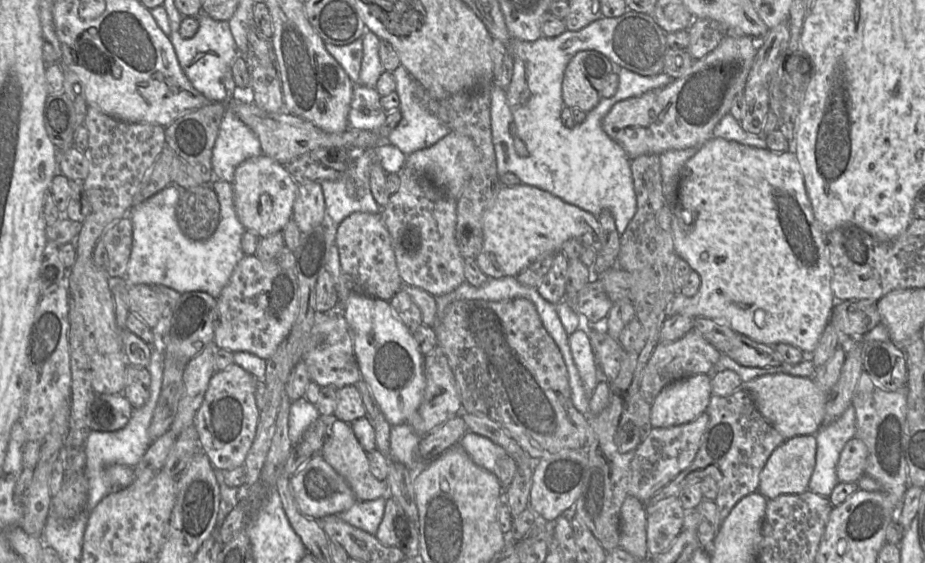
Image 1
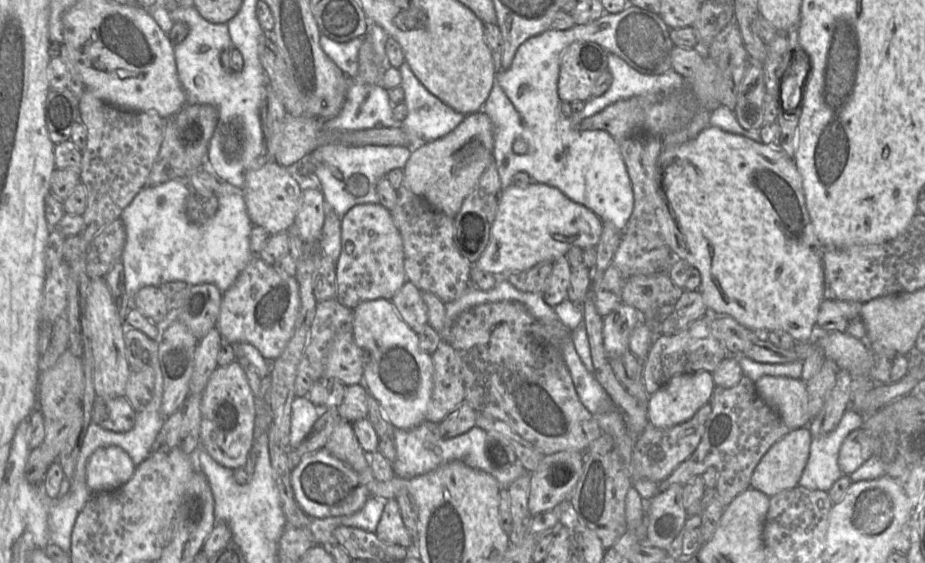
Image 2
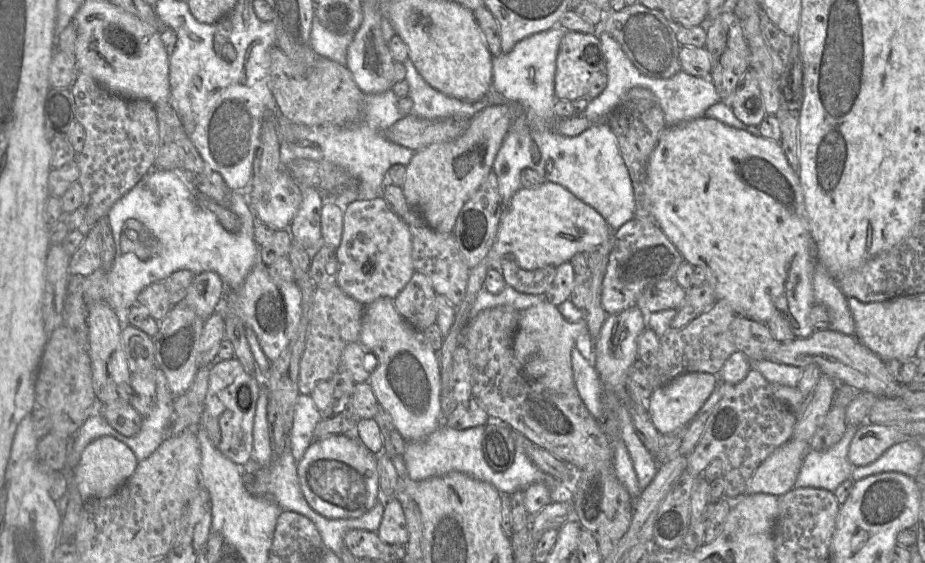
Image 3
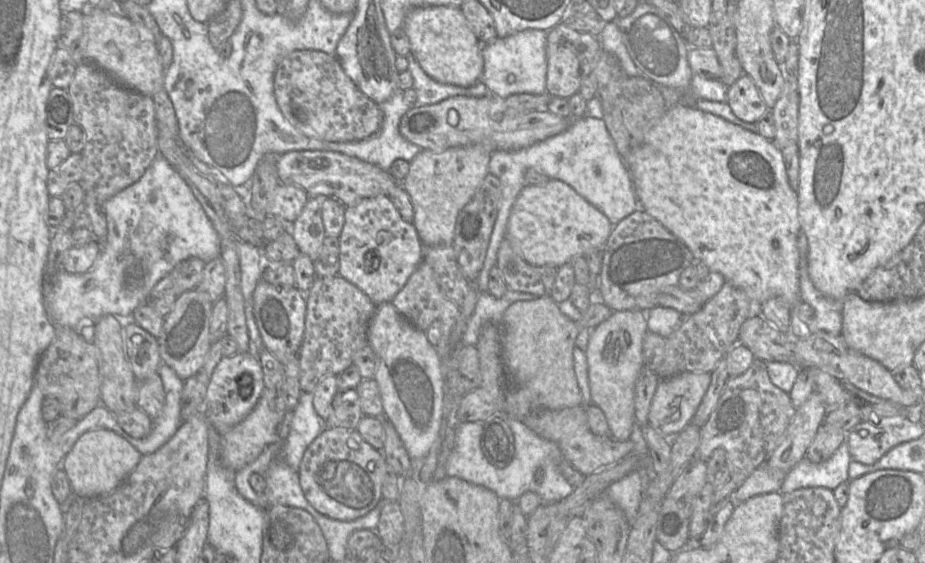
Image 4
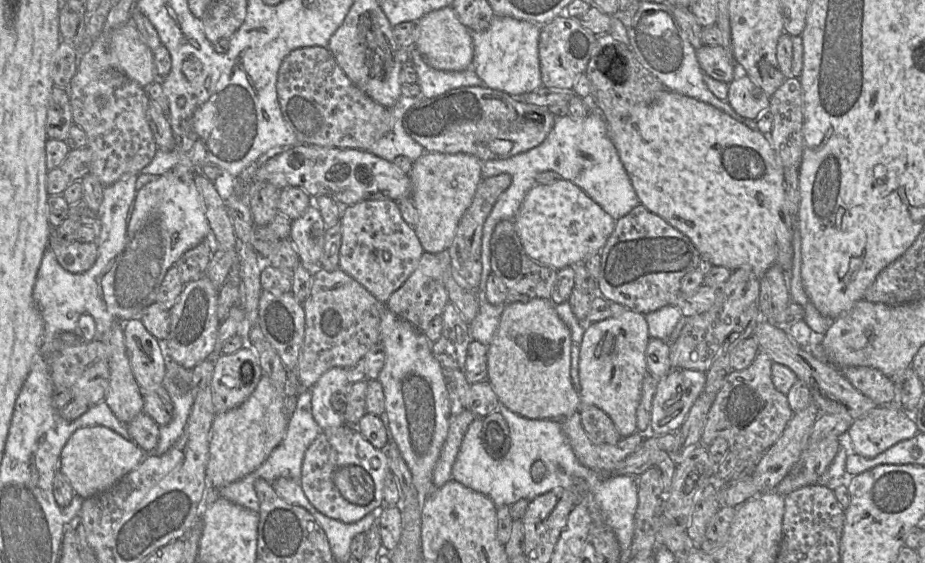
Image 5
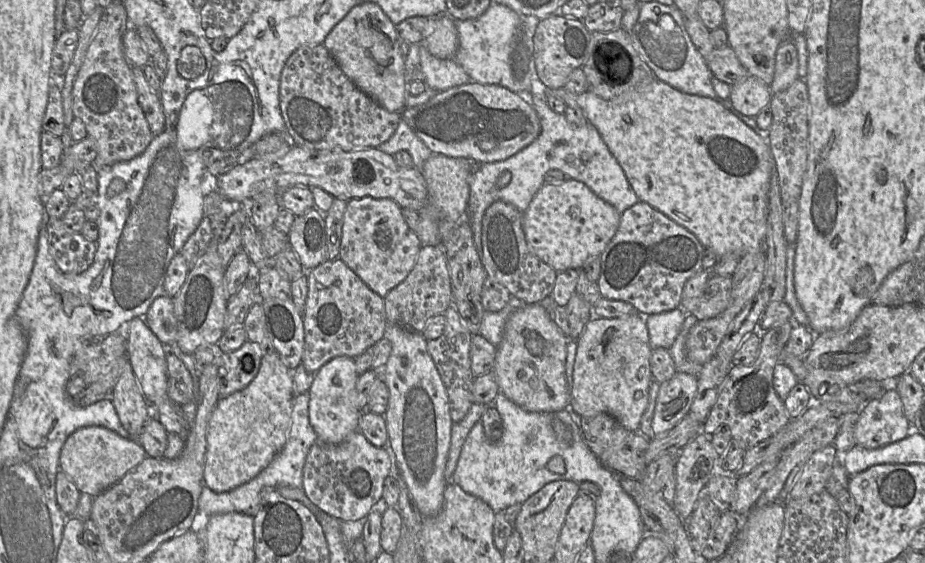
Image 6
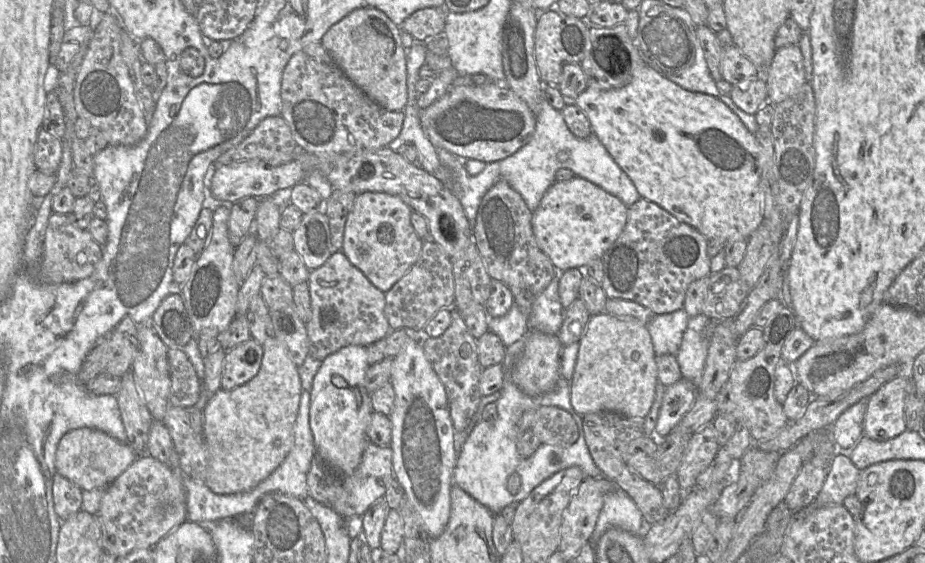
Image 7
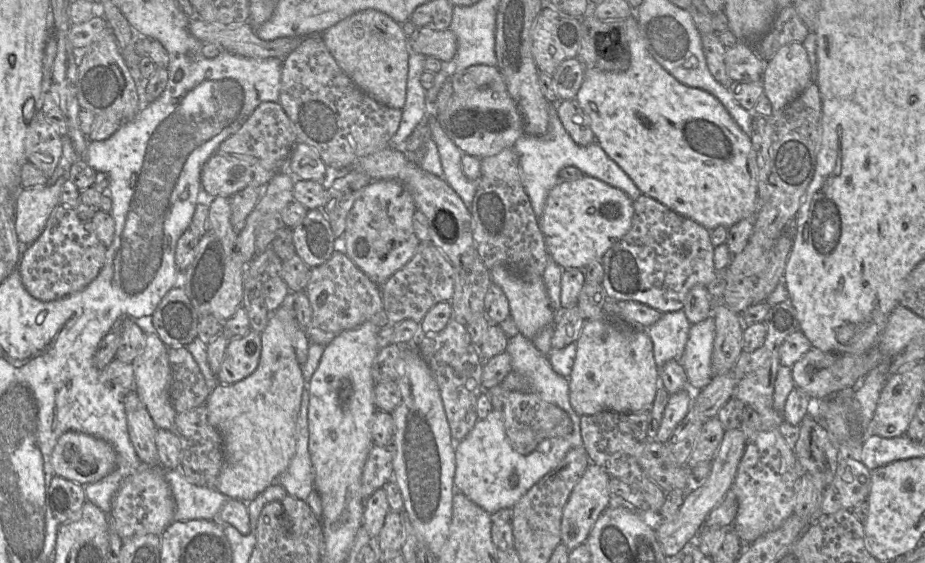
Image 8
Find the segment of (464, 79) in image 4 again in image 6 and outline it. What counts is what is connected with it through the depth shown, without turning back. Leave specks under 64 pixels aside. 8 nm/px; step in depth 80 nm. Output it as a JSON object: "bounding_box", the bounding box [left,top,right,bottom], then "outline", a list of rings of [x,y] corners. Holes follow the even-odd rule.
{"bounding_box":[420,13,459,59],"outline":[[[447,13],[427,18],[426,36],[420,44],[437,58],[454,59],[459,47],[456,21]]]}

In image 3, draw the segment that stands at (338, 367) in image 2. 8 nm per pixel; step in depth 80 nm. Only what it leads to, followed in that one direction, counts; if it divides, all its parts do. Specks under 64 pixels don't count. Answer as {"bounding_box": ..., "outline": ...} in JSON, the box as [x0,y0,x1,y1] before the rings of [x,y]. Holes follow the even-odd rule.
{"bounding_box":[340,342,376,383],"outline":[[[360,342],[350,343],[345,347],[340,371],[350,373],[355,383],[368,382],[370,373],[376,366],[376,357],[369,354]]]}

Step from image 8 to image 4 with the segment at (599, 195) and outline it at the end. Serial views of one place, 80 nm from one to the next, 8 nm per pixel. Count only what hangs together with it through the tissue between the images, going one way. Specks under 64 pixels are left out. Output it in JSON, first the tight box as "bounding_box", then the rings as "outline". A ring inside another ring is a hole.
{"bounding_box":[506,180,613,267],"outline":[[[550,180],[545,185],[526,185],[512,209],[506,232],[514,251],[533,266],[561,267],[596,247],[604,247],[613,225],[595,206],[561,180]]]}

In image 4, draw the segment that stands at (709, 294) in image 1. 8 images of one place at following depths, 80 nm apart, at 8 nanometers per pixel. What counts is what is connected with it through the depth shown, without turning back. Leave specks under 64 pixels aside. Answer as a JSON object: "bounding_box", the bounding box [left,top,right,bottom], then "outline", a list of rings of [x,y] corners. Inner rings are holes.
{"bounding_box":[628,104,811,339],"outline":[[[676,104],[668,107],[663,116],[649,130],[642,144],[629,155],[628,171],[640,208],[679,238],[690,250],[695,261],[703,261],[709,267],[710,272],[720,273],[725,278],[725,282],[743,290],[755,309],[770,298],[781,298],[790,309],[790,336],[793,339],[804,339],[811,335],[807,324],[792,313],[792,308],[800,302],[797,247],[797,237],[800,232],[798,196],[788,182],[782,152],[773,141],[694,106]]]}

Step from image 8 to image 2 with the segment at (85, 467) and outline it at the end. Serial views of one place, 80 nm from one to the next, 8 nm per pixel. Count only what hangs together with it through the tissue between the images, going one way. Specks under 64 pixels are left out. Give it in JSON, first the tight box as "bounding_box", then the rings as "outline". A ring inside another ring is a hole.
{"bounding_box":[86,448,136,495],"outline":[[[98,448],[87,462],[86,484],[93,495],[111,492],[126,484],[135,470],[136,465],[122,448]]]}

